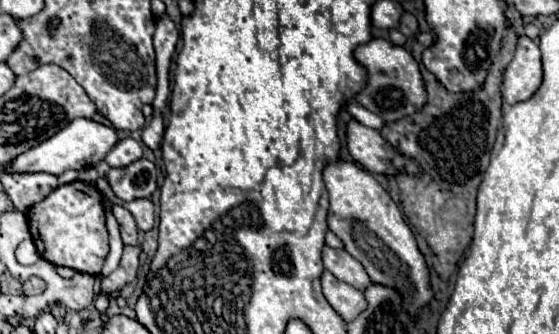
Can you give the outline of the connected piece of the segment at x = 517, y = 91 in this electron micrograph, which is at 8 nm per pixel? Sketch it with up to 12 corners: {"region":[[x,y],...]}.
{"region":[[519,36],[503,76],[507,104],[529,100],[541,86],[539,46]]}

